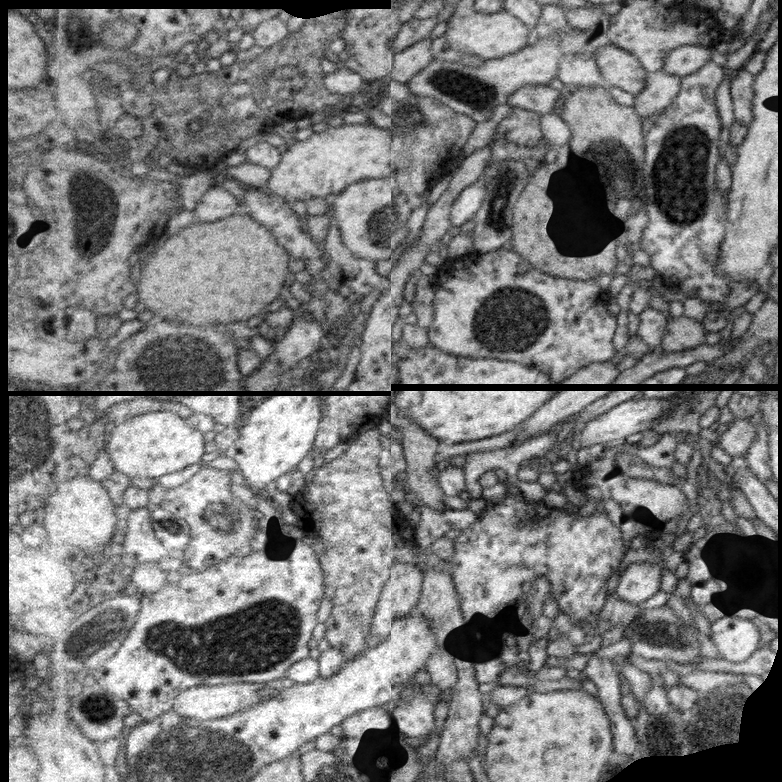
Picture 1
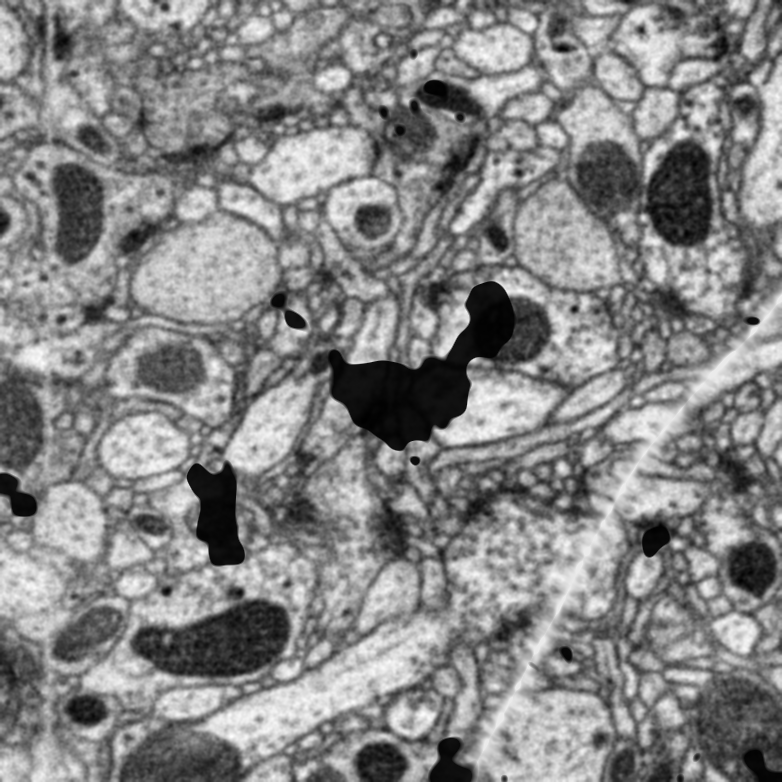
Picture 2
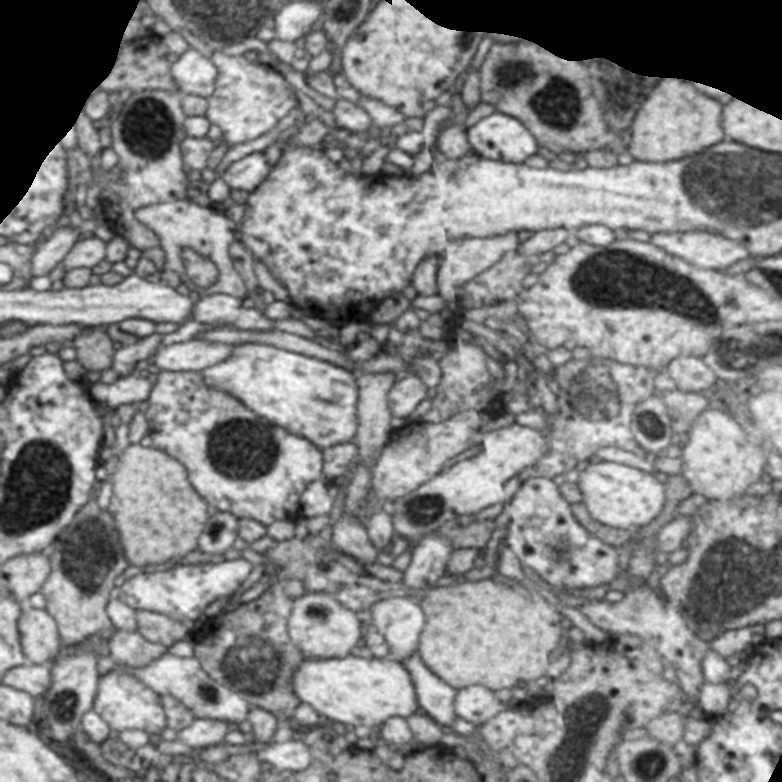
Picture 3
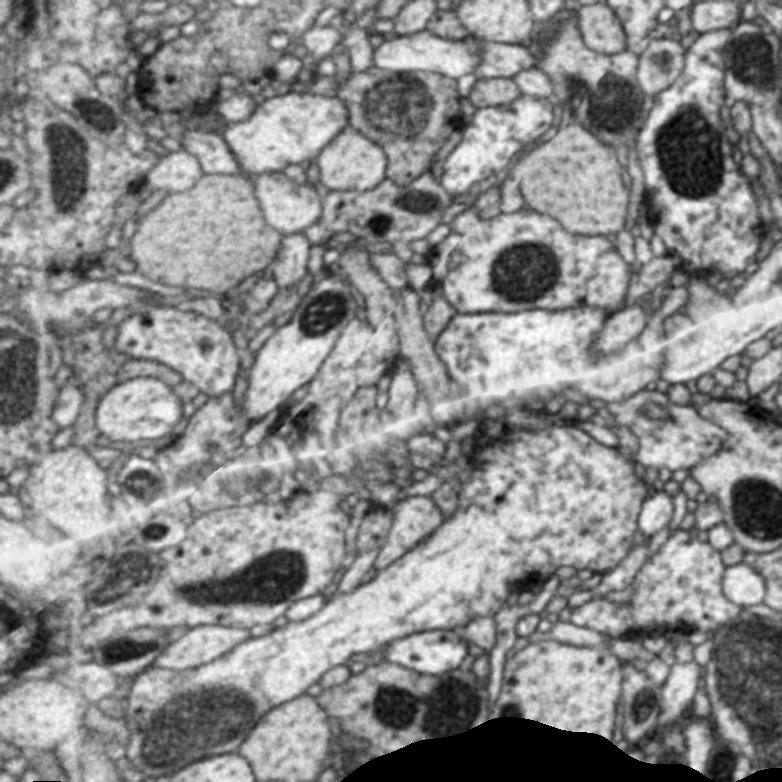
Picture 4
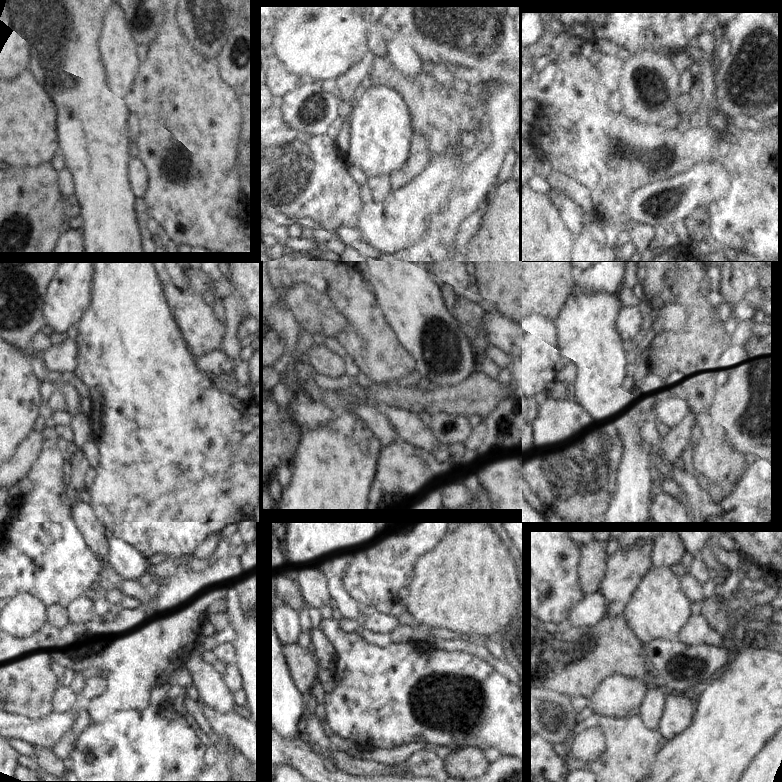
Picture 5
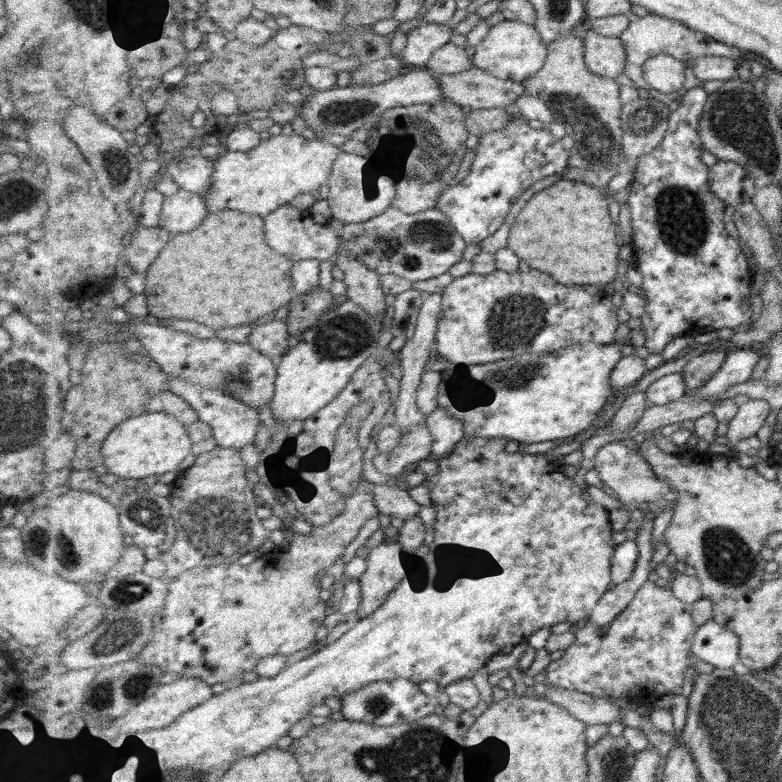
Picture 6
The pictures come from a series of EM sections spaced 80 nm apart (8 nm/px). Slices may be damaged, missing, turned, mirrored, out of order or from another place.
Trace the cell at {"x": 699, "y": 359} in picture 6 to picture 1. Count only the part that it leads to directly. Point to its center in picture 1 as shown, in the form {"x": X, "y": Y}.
{"x": 683, "y": 334}

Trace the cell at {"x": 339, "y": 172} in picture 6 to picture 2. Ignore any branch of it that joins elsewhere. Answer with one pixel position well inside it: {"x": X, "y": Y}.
{"x": 367, "y": 213}

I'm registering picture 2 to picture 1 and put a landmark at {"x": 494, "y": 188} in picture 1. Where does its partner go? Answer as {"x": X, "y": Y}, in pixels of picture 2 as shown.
{"x": 496, "y": 200}

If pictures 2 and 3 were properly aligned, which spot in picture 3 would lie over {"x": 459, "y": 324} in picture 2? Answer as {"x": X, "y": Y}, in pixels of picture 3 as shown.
{"x": 287, "y": 479}

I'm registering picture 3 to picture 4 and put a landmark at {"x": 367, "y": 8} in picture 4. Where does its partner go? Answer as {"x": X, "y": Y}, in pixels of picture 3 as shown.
{"x": 238, "y": 764}

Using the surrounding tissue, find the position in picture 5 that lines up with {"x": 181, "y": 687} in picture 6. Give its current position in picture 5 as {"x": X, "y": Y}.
{"x": 130, "y": 68}

